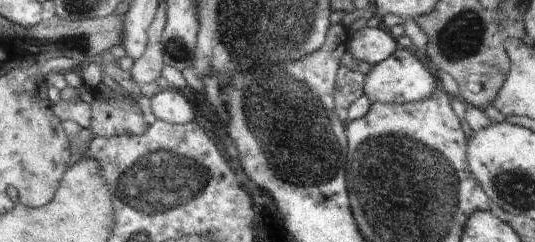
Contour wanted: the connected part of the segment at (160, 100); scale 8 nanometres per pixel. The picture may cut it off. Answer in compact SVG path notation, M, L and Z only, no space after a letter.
M175 90L155 94L151 98L151 109L157 119L171 124L183 125L195 120L192 106Z

